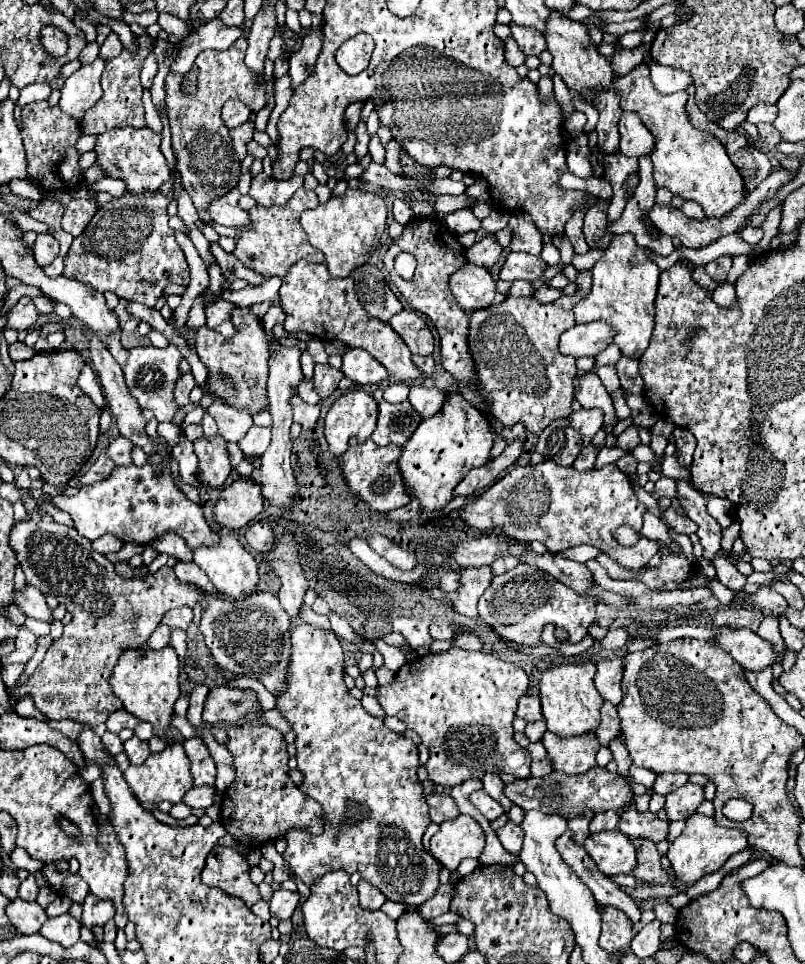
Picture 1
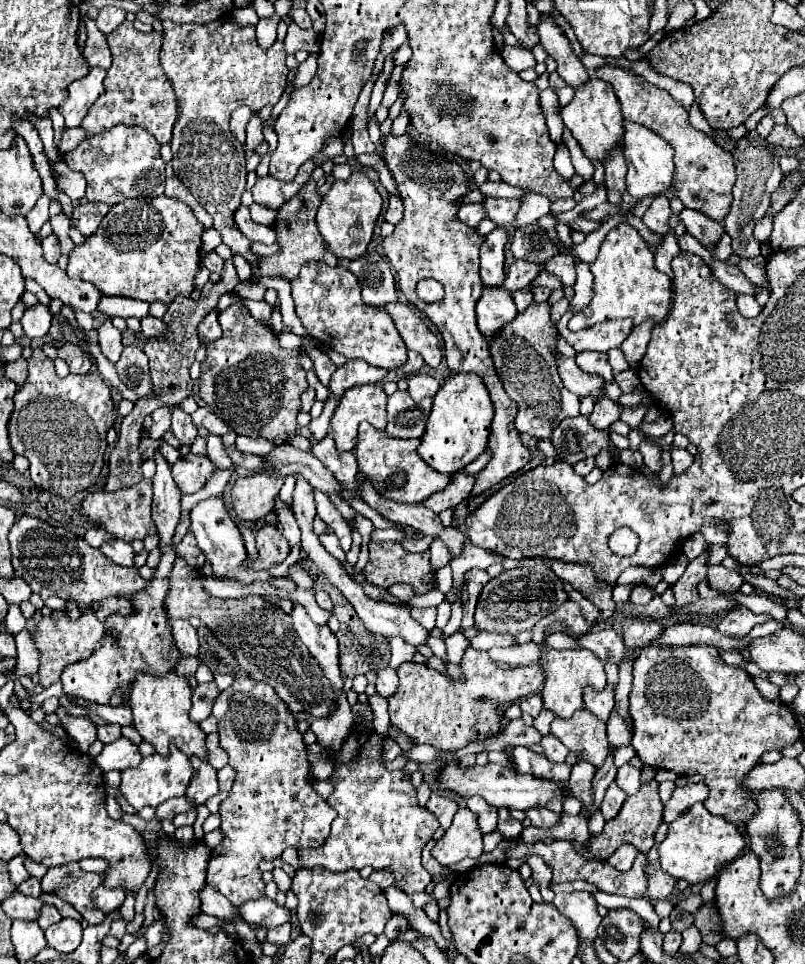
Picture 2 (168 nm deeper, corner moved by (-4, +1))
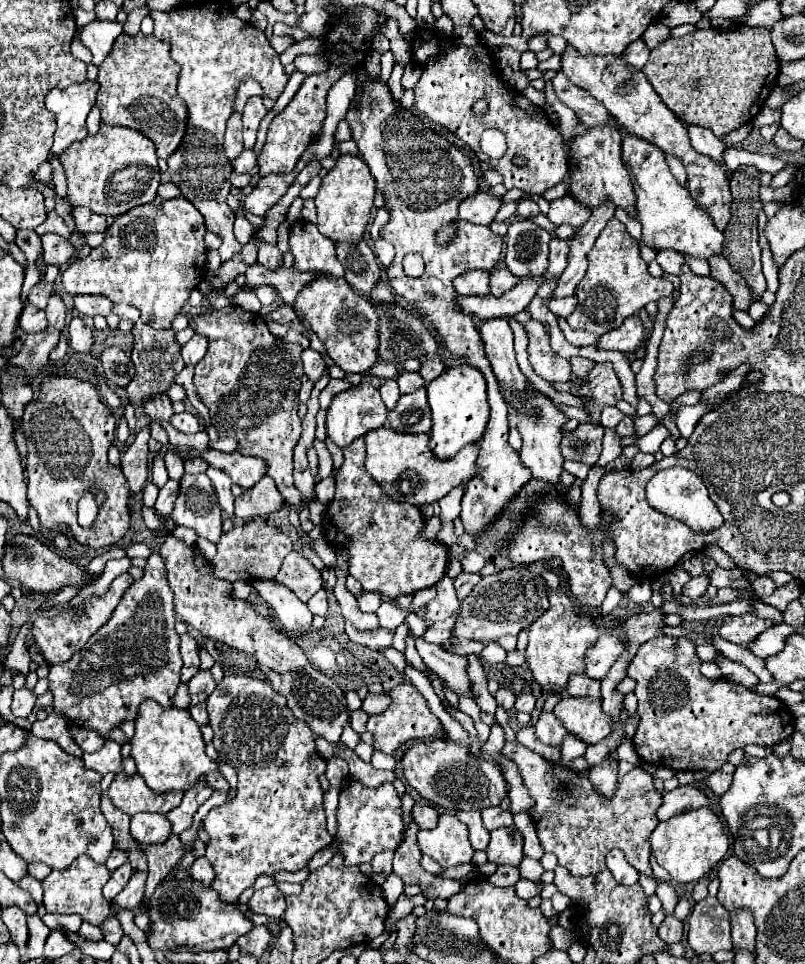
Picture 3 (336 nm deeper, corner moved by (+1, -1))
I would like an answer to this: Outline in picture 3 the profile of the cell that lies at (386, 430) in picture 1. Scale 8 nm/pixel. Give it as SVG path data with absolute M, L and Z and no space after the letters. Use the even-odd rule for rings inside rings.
M425 387L401 395L395 409L387 413L387 425L399 433L429 433L431 431L431 409L427 405L427 391Z

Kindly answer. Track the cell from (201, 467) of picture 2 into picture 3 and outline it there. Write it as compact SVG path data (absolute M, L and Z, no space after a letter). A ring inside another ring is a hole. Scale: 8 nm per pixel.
M169 479L161 491L159 491L159 497L157 497L157 503L155 503L155 511L159 517L169 517L171 511L173 511L173 505L175 505L175 499L179 497L179 481L175 479Z

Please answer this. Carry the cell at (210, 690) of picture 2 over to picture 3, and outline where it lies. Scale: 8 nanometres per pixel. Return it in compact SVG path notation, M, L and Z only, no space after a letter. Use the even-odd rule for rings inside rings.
M199 671L189 681L189 695L191 695L191 707L201 705L207 701L207 697L213 693L215 681L209 671Z

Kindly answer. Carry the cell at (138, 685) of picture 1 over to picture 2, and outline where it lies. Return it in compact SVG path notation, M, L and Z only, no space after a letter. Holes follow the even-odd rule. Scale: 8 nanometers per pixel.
M138 673L132 685L128 703L134 715L134 727L142 735L144 741L154 745L158 755L170 755L170 745L176 745L186 757L198 757L206 761L206 733L196 725L188 711L190 711L190 685L176 673L168 673L166 677L152 677L148 673Z

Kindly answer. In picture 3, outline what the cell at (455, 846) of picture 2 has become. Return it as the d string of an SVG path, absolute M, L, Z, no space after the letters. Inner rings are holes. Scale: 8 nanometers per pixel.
M443 813L433 831L419 831L417 841L421 851L445 869L459 863L469 863L473 857L467 825L463 825L455 815Z

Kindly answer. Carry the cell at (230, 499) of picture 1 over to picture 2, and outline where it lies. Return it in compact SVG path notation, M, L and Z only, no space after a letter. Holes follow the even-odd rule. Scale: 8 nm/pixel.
M256 473L236 479L232 487L232 507L240 521L258 521L274 511L276 495L284 479L268 473Z

